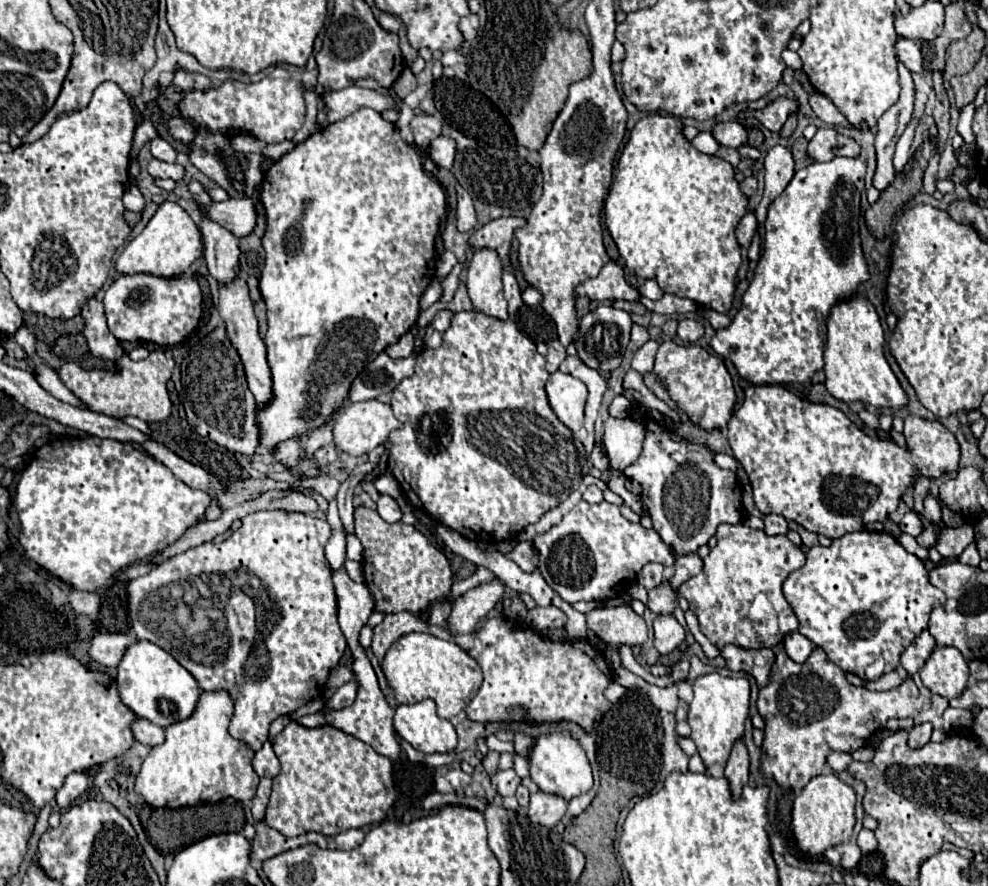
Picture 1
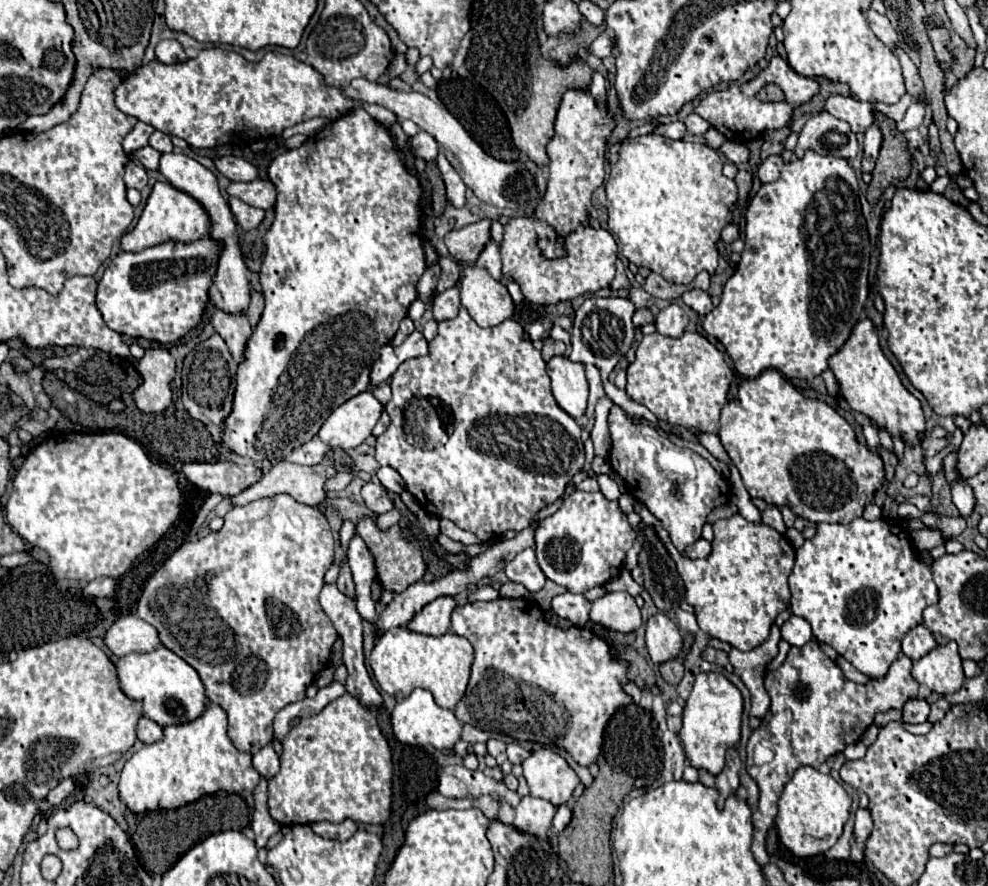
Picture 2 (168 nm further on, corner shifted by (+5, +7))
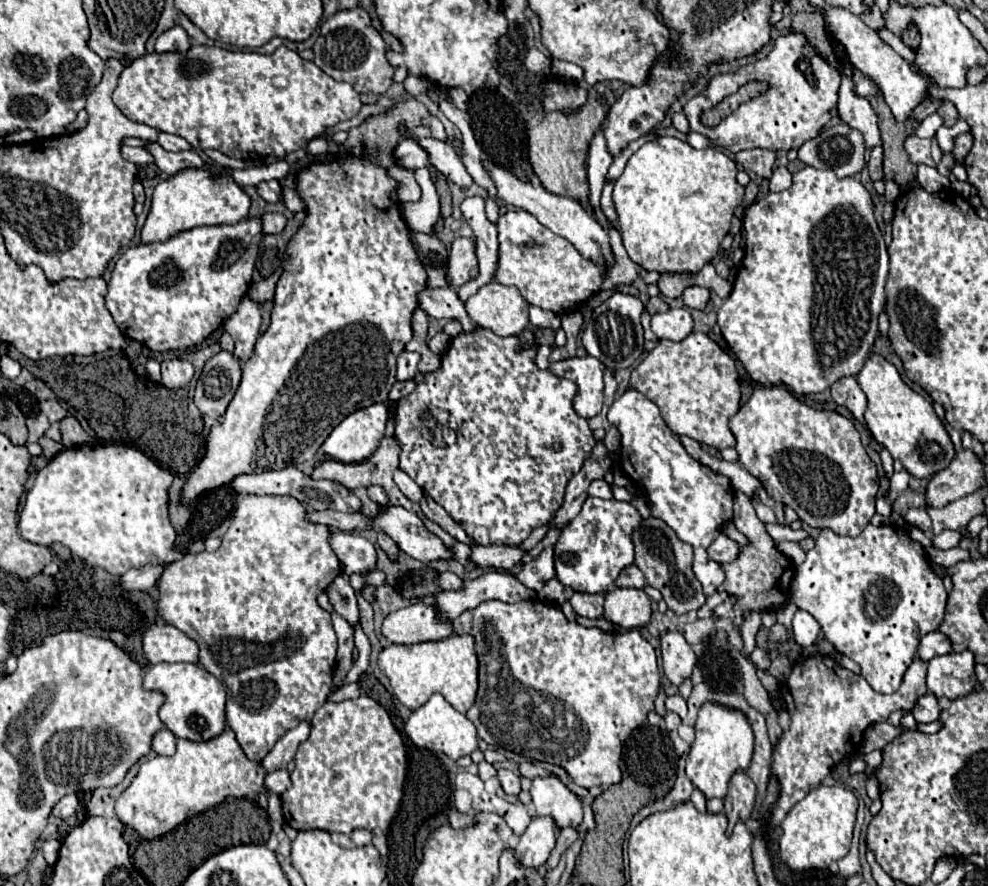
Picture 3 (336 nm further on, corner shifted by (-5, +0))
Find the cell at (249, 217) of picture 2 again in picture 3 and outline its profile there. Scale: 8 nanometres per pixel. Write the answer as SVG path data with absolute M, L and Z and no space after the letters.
M262 214L262 230L264 234L278 234L286 226L286 216L284 214Z

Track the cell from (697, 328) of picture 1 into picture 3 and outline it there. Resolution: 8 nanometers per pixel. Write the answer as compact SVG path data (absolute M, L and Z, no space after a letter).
M670 308L664 314L652 316L652 332L658 338L666 338L672 342L682 342L694 328L694 320L688 308Z

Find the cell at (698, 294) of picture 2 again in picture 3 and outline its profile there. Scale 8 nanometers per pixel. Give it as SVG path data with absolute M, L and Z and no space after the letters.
M692 286L692 288L686 288L684 294L682 294L682 300L688 308L698 308L698 310L704 310L708 300L710 300L710 292L708 288L698 288L698 286Z

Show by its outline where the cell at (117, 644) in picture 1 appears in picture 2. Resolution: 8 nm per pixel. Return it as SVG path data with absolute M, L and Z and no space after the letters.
M138 615L120 617L106 633L104 643L116 657L130 653L148 653L162 645L156 627L152 627Z

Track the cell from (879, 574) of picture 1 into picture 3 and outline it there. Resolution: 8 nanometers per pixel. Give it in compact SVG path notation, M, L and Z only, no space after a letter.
M872 526L858 536L838 536L824 528L816 538L816 546L806 552L806 560L796 566L790 600L812 614L826 640L844 656L854 660L866 682L882 694L892 694L898 690L906 668L912 664L918 642L924 634L938 630L946 612L946 588L942 578L938 578L926 558L922 544L914 542L904 528L896 526Z

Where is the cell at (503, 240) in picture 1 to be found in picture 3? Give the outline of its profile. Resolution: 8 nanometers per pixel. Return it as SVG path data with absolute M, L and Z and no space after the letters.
M456 238L452 242L452 250L450 250L450 258L448 258L448 282L456 288L476 276L478 276L476 240L474 238Z

